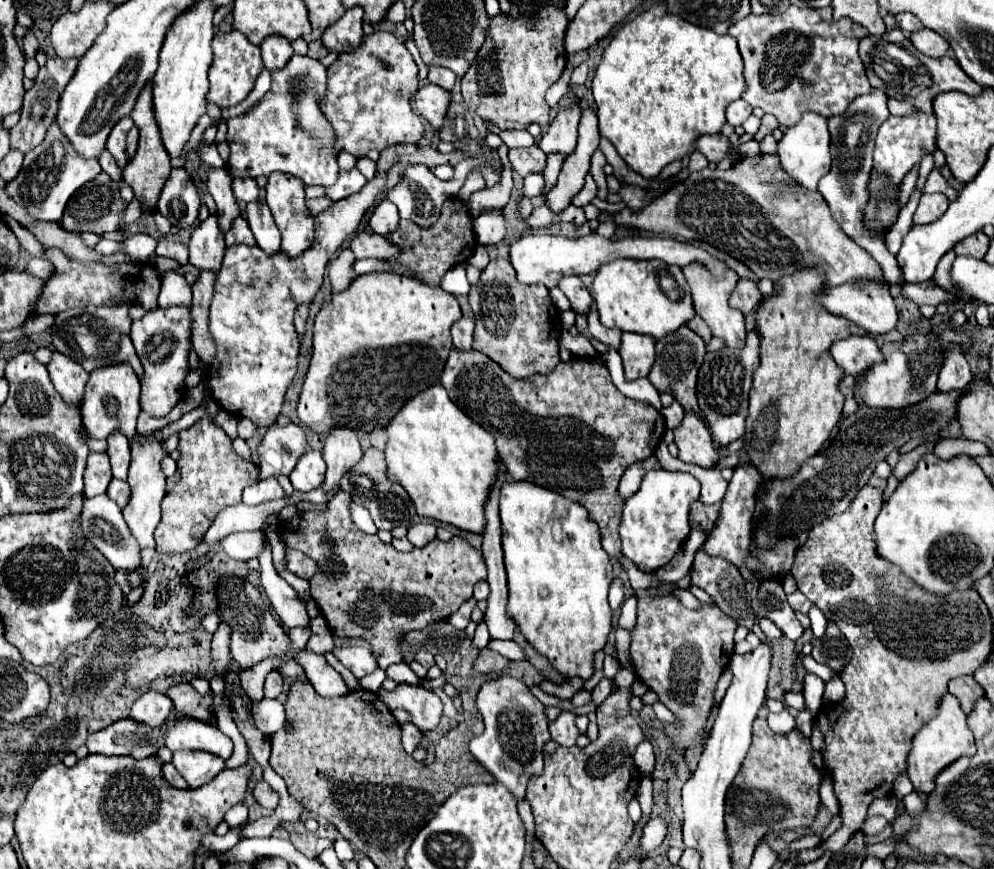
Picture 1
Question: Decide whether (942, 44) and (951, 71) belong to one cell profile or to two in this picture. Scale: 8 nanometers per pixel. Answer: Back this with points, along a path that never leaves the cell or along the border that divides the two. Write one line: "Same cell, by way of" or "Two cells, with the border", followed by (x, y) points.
Two cells, with the border (908, 35), (908, 39), (912, 42), (912, 45), (918, 51), (920, 51), (920, 53), (923, 53), (928, 57), (933, 57), (936, 59), (946, 56)

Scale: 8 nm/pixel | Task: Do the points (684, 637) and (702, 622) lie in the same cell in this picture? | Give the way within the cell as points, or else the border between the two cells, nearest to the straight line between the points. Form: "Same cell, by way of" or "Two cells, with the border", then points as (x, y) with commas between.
Same cell, by way of (698, 635)

